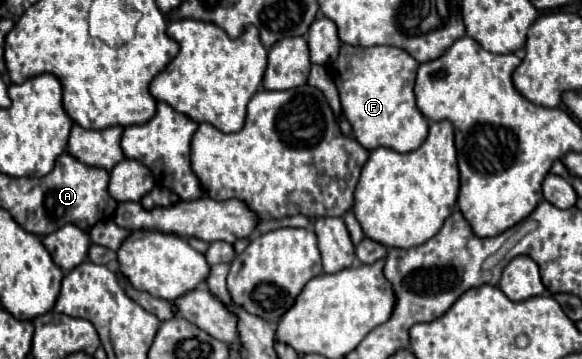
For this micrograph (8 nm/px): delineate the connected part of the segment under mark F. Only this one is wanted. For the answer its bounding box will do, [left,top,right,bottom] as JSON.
[328,45,428,153]

